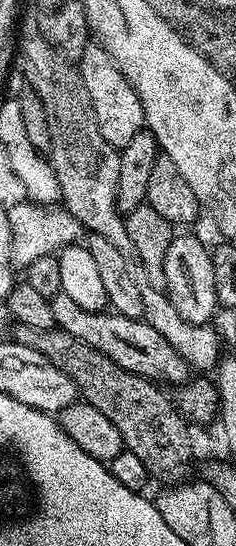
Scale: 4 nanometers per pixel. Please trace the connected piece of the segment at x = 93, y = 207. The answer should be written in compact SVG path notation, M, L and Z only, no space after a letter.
M36 36L23 50L23 74L45 112L51 141L49 161L61 188L62 205L84 231L105 236L122 254L130 255L129 232L123 223L124 215L117 208L120 151L101 136L78 69L55 47Z

